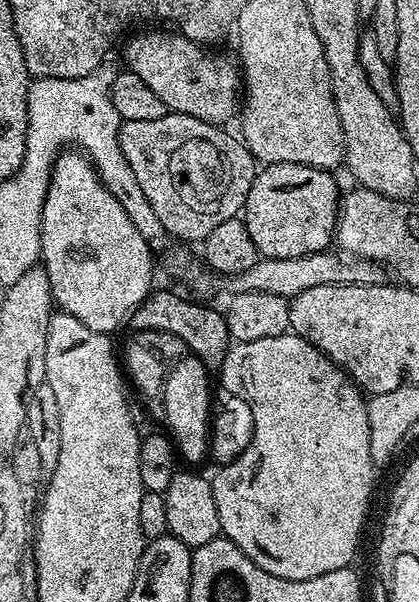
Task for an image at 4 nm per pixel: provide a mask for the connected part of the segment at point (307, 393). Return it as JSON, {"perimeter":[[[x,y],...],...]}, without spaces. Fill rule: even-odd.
{"perimeter":[[[291,332],[282,336],[266,336],[266,340],[236,342],[228,347],[228,355],[218,372],[220,382],[232,396],[248,402],[253,412],[252,442],[237,459],[221,465],[216,475],[211,475],[214,504],[218,504],[218,520],[223,537],[231,540],[258,568],[286,580],[310,580],[314,576],[326,576],[326,572],[347,570],[353,565],[352,557],[360,546],[360,533],[364,530],[364,517],[368,514],[368,501],[372,498],[372,473],[370,460],[370,424],[368,403],[359,386],[344,373],[337,363],[330,361],[314,344]]]}

